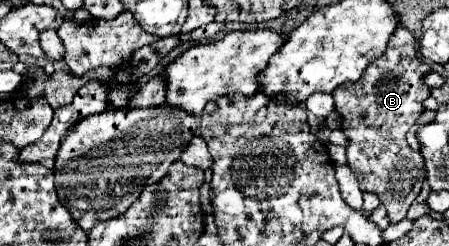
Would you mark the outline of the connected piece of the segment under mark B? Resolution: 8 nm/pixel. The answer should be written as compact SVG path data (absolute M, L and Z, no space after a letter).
M400 26L392 34L386 52L366 68L356 84L348 82L332 92L342 130L348 136L348 166L356 174L360 190L374 192L388 208L390 224L406 218L426 178L424 158L418 150L410 148L406 134L424 112L422 102L430 96L430 88L424 84L428 72L432 70L418 56L414 34Z

